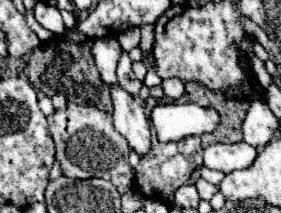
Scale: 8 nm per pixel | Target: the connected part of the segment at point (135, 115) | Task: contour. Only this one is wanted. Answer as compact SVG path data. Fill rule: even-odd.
M119 86L111 90L111 98L115 108L115 130L129 142L129 146L139 156L145 156L151 150L151 124L143 112L143 106Z

